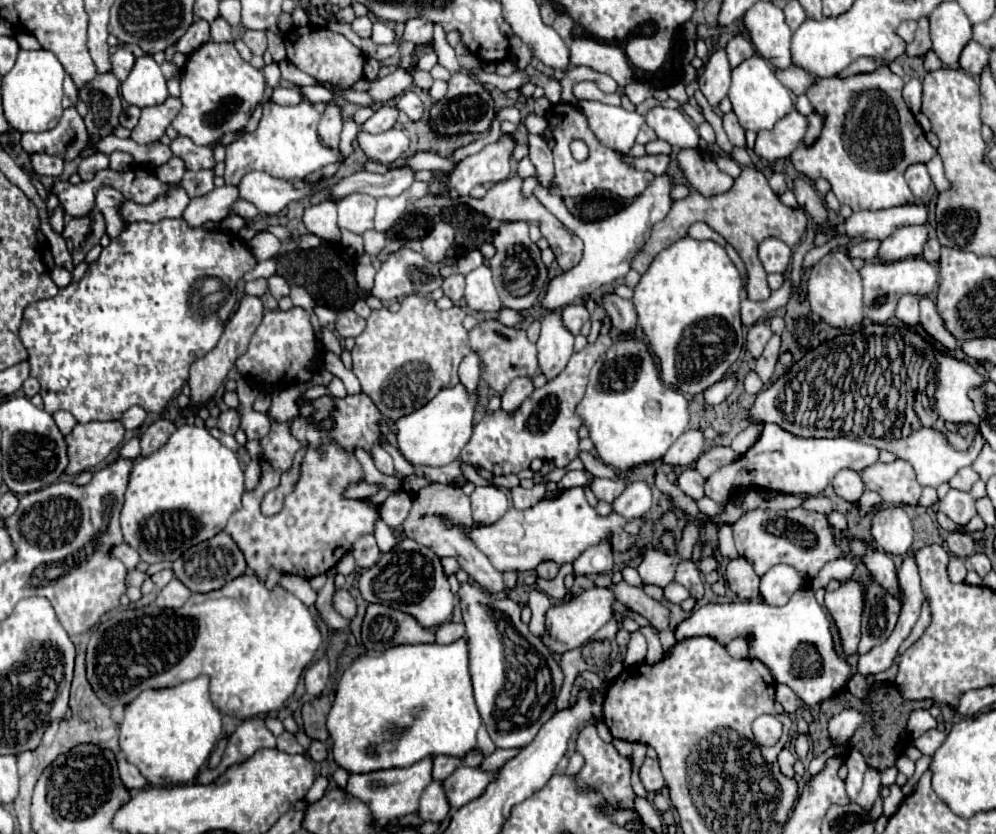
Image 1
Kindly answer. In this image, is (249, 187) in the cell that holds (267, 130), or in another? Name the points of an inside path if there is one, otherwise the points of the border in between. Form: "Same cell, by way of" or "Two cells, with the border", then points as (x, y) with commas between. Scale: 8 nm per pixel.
Two cells, with the border (238, 186), (246, 174), (255, 171), (262, 171), (285, 181), (295, 181), (298, 178), (304, 179)

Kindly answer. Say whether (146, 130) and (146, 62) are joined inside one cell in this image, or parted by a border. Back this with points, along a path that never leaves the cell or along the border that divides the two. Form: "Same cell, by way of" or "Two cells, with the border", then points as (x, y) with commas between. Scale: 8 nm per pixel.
Two cells, with the border (141, 109), (147, 107), (156, 107), (158, 104), (163, 104), (164, 100), (166, 100), (166, 98), (168, 98), (169, 95)

